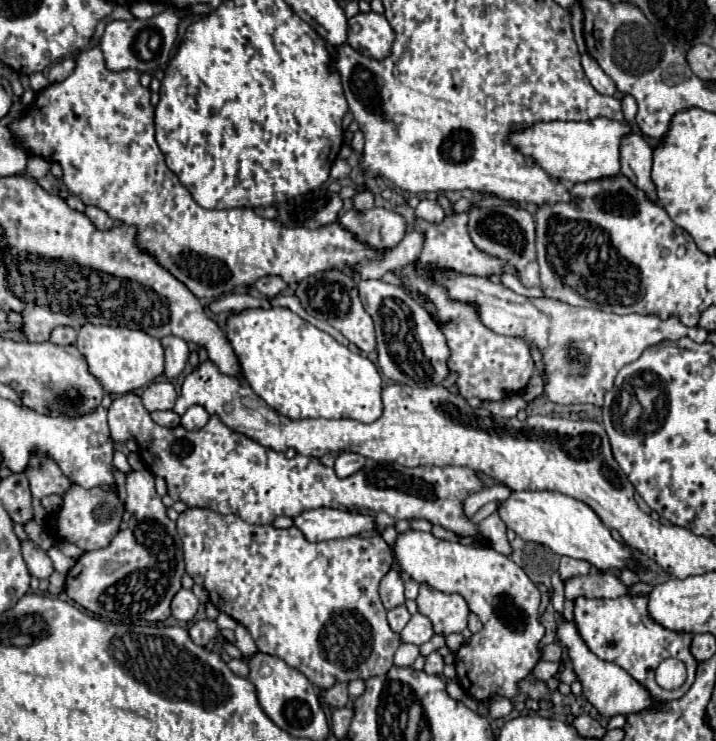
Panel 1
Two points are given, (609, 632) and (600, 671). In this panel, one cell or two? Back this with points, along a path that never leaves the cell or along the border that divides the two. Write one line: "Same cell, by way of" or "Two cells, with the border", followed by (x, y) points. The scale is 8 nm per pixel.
Two cells, with the border (574, 622), (581, 638), (593, 654), (596, 654), (601, 660), (614, 662), (621, 666), (639, 684), (645, 686), (649, 690), (650, 695), (659, 702)

